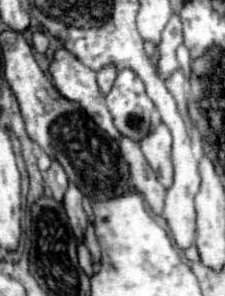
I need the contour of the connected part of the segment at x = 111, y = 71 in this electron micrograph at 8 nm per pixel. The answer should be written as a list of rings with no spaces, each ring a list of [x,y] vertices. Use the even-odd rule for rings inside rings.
[[[106,65],[104,69],[98,71],[98,85],[100,85],[100,91],[102,91],[102,93],[108,93],[108,91],[110,91],[116,75],[118,75],[116,65]]]

